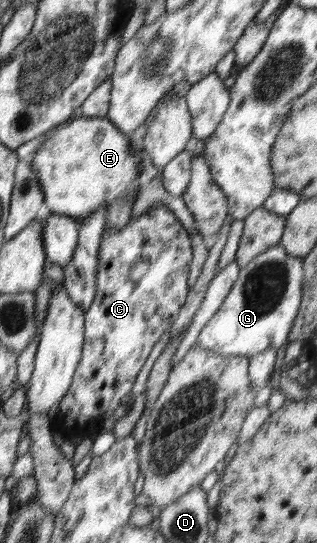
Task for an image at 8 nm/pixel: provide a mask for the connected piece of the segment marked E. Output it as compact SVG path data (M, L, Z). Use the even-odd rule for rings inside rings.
M79 116L46 134L46 142L32 157L32 167L42 187L43 202L50 212L77 219L109 206L142 175L142 162L130 147L130 136L118 130L108 118Z

